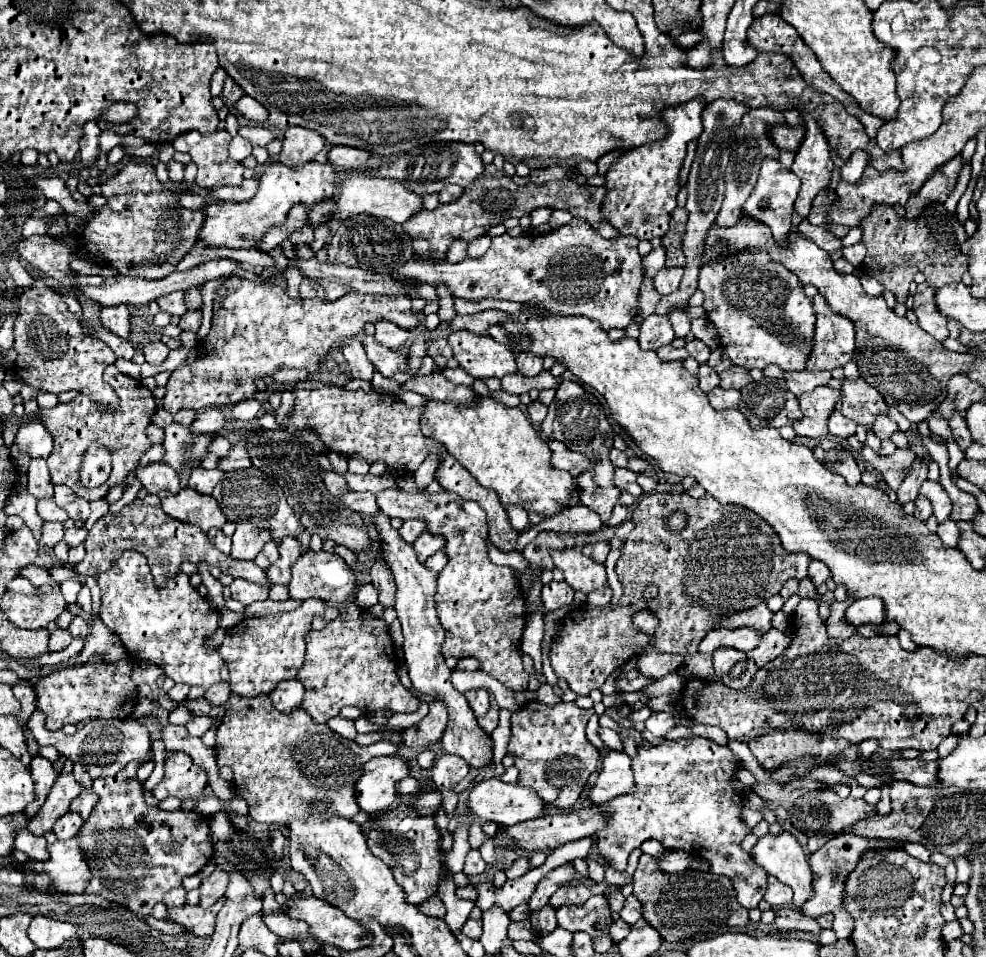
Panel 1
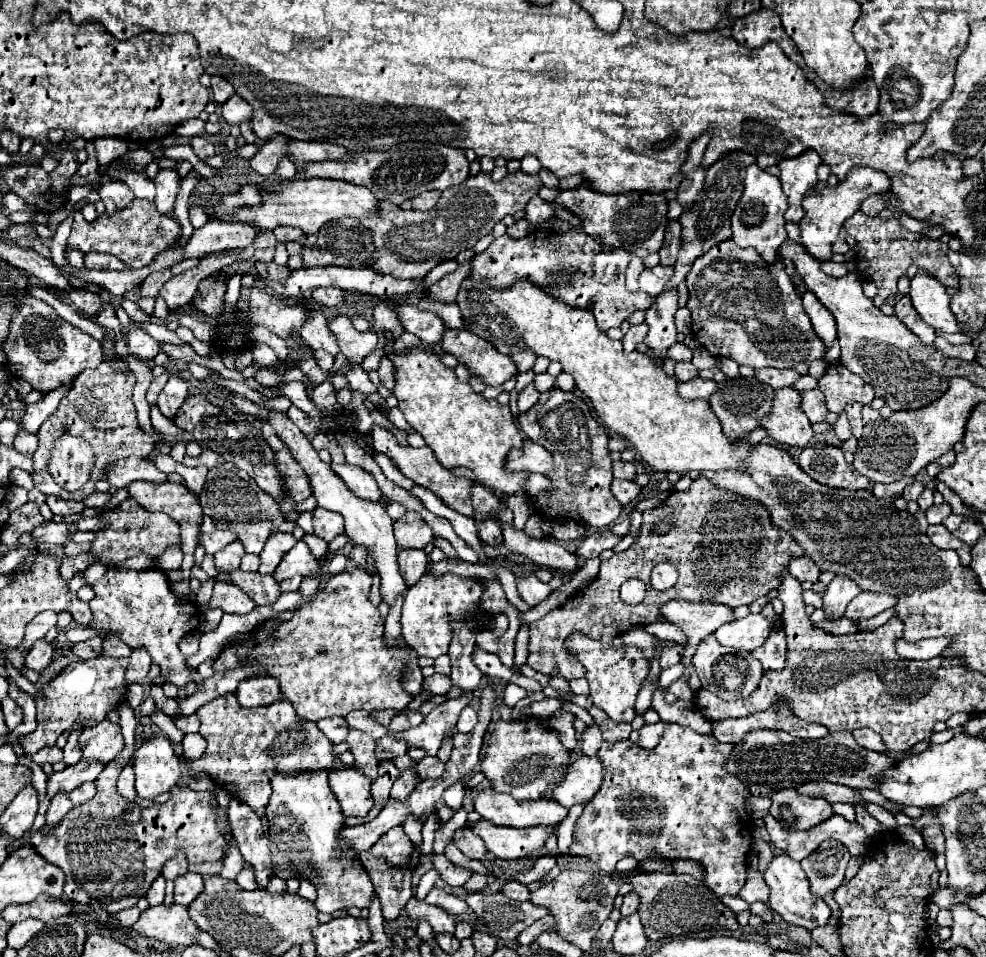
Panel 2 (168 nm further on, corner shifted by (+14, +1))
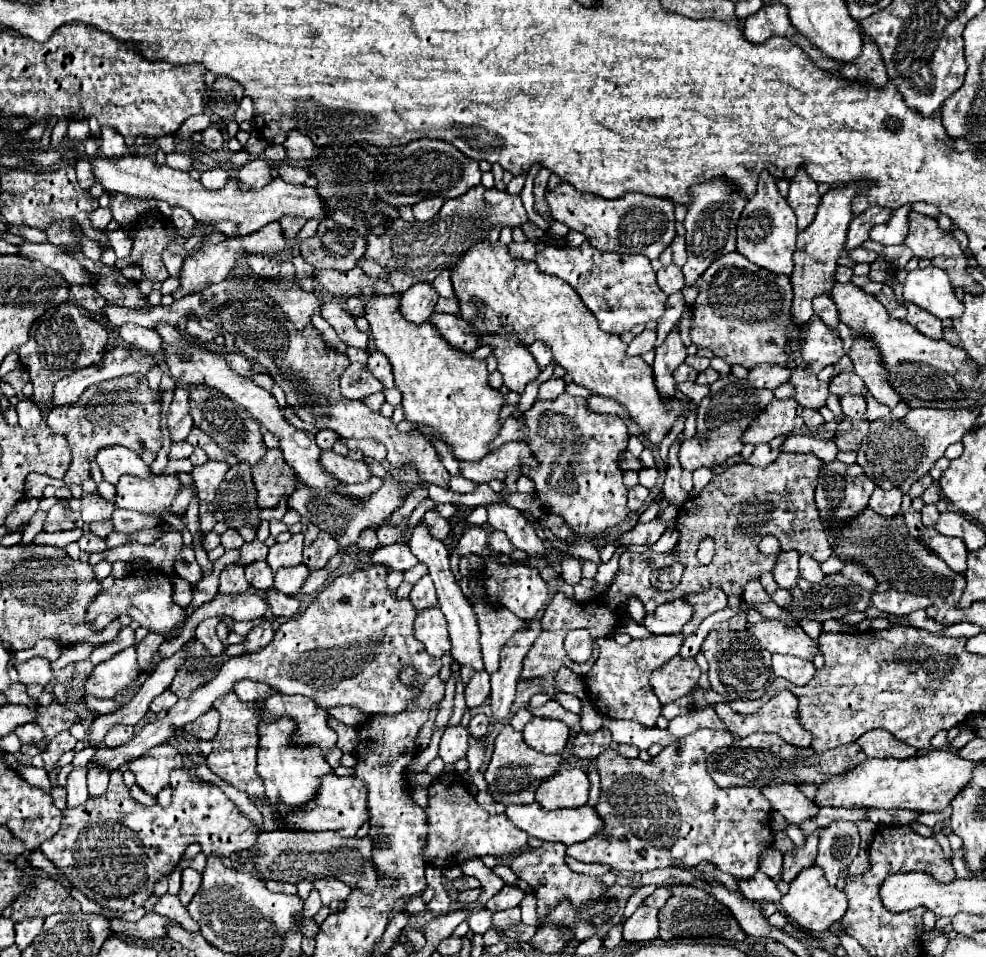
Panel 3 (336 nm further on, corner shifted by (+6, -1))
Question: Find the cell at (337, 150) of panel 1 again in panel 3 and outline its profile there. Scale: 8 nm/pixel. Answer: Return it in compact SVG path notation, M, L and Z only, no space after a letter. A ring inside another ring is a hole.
M292 130L288 134L288 140L284 142L286 146L286 154L290 156L290 160L296 160L296 162L302 162L302 160L312 160L316 158L316 154L320 154L320 148L314 146L314 142L300 134L298 130Z

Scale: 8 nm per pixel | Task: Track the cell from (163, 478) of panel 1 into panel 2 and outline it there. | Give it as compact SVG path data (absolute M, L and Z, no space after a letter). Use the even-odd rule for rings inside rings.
M122 458L114 464L108 464L106 470L106 482L116 488L126 488L130 482L146 480L146 482L164 482L166 474L160 472L152 462L144 458Z

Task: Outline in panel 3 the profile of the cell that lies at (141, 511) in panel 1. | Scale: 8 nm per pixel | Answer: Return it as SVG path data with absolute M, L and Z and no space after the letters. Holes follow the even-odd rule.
M276 588L266 590L266 602L268 602L272 614L280 616L280 618L292 618L294 614L298 614L298 608L300 608L300 602L296 596L280 594Z

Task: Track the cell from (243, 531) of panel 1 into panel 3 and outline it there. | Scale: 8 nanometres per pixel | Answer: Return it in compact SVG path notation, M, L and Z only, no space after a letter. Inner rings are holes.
M228 564L220 572L220 592L224 594L242 594L248 590L248 580L244 578L244 566Z

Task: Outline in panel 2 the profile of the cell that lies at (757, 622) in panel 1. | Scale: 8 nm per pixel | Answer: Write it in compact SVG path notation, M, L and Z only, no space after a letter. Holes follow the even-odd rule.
M672 600L660 606L660 614L666 622L678 626L686 638L686 650L696 650L698 642L732 620L732 608L714 602L686 602Z

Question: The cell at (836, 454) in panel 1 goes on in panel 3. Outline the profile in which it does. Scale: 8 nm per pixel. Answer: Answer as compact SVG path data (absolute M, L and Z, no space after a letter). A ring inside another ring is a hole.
M832 460L820 468L820 478L816 486L816 506L820 510L822 520L832 520L832 522L844 522L862 512L868 506L868 500L874 492L876 484L864 474L860 464L844 464L840 460Z

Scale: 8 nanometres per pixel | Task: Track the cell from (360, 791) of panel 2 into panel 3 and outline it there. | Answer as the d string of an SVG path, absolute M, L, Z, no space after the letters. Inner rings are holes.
M328 774L322 778L320 792L316 794L316 798L308 806L298 808L298 810L290 810L286 806L280 806L278 814L284 820L284 824L292 830L306 830L306 832L334 830L340 836L348 838L348 836L356 836L356 830L364 822L368 822L368 796L364 790L364 782L360 782L360 778Z

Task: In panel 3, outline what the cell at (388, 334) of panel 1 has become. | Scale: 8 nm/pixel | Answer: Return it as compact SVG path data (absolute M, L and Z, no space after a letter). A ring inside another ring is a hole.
M416 284L404 294L400 294L400 314L412 324L424 324L428 316L434 312L438 302L438 294L430 284Z

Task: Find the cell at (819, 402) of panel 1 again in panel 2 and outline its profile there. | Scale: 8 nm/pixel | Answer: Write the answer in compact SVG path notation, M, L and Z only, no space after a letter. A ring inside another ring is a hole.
M780 388L774 392L772 412L760 420L760 426L780 444L808 446L812 438L812 426L808 416L800 412L800 392L792 388Z

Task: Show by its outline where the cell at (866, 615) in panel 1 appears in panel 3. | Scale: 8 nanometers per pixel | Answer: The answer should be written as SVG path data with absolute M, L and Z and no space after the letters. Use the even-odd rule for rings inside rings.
M888 590L888 592L874 592L870 596L870 604L874 608L878 608L880 612L894 614L894 616L904 616L904 614L910 614L914 610L924 610L932 602L924 596L914 596L914 594L906 594L906 592L898 592L898 590Z

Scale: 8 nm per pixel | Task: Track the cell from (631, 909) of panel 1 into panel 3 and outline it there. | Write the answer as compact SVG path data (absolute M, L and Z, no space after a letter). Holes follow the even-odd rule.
M660 886L660 888L656 888L642 904L646 904L646 906L654 906L654 908L662 908L664 906L664 902L668 900L668 896L670 896L670 890L666 888L666 886Z

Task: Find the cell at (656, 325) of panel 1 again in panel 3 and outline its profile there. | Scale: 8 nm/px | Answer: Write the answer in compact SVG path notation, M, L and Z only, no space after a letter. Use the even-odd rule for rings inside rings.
M644 330L642 334L638 334L630 346L628 346L628 354L630 356L642 356L644 352L652 350L656 344L656 330Z

